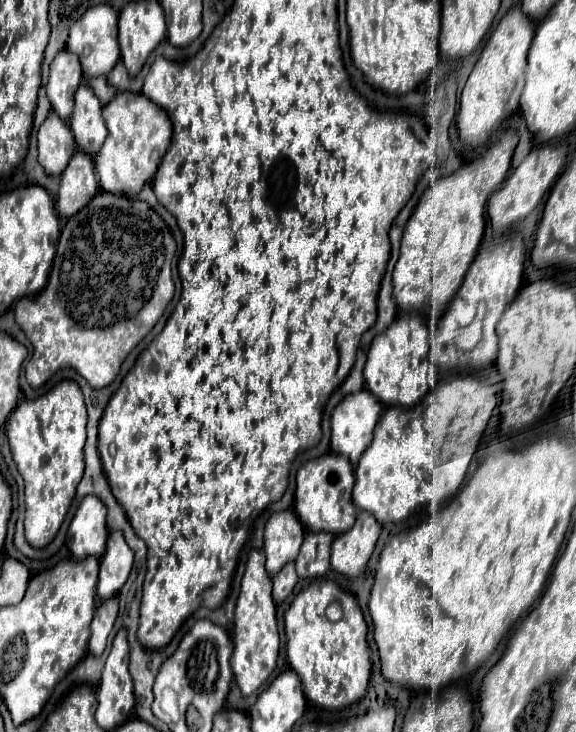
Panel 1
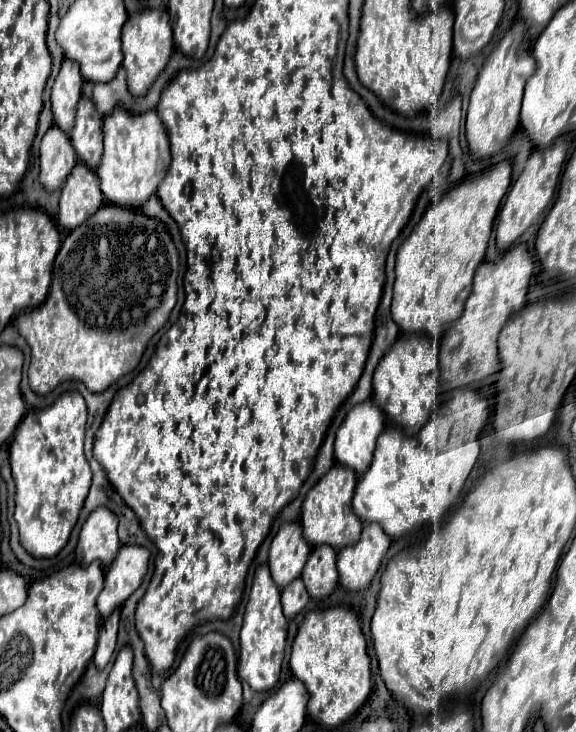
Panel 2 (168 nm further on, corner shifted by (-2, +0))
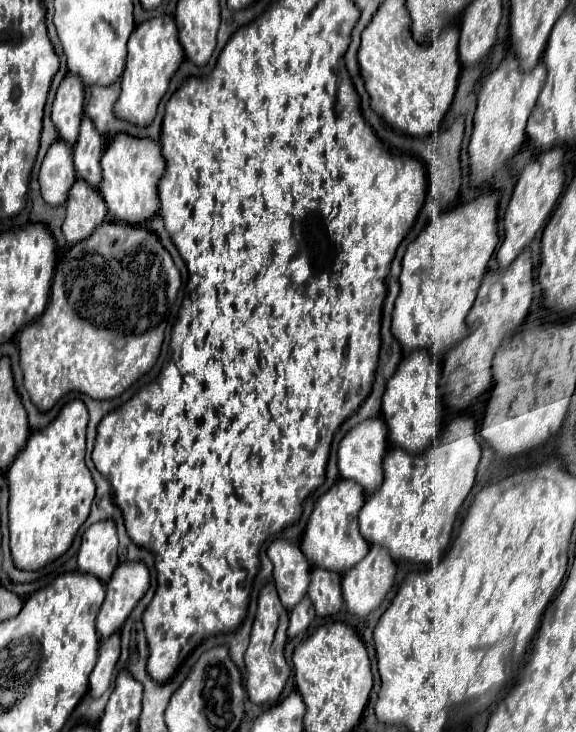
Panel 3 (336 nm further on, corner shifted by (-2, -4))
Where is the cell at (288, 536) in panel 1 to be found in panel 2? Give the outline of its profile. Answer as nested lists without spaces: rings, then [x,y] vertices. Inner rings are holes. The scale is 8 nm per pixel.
[[[282,523],[270,545],[270,573],[278,589],[286,587],[292,579],[300,577],[302,567],[308,559],[310,545],[300,533],[300,523]]]

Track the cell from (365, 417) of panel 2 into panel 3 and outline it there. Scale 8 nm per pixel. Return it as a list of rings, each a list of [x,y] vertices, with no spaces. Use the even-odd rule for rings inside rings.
[[[374,417],[374,419],[358,423],[340,441],[340,449],[338,449],[340,477],[348,477],[348,479],[356,481],[364,489],[366,495],[372,493],[372,489],[376,489],[376,485],[380,485],[380,477],[384,477],[384,471],[380,469],[380,465],[382,465],[386,451],[388,451],[388,427],[384,425],[382,417]]]

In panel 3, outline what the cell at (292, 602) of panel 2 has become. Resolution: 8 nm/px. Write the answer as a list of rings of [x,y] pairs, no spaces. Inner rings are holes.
[[[304,597],[292,611],[290,611],[290,627],[288,627],[288,637],[296,637],[298,633],[306,631],[310,627],[310,623],[314,621],[314,609],[312,609],[312,601],[308,597]]]

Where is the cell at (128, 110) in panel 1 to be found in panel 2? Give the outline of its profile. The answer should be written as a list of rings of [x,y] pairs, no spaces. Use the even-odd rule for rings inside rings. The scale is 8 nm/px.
[[[116,109],[116,113],[104,117],[104,155],[96,175],[108,203],[130,209],[140,207],[150,195],[156,193],[156,187],[166,175],[168,165],[168,133],[154,109],[136,117],[132,117],[132,113],[124,113],[124,109]]]

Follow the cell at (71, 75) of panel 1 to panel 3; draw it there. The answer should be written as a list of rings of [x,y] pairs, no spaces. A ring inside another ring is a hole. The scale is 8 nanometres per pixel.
[[[66,75],[58,87],[54,105],[52,105],[52,121],[58,129],[58,135],[68,145],[76,143],[80,121],[84,113],[84,85],[80,77]]]

